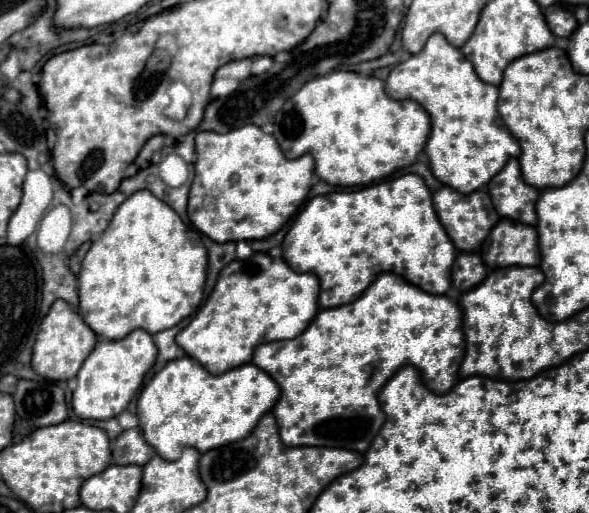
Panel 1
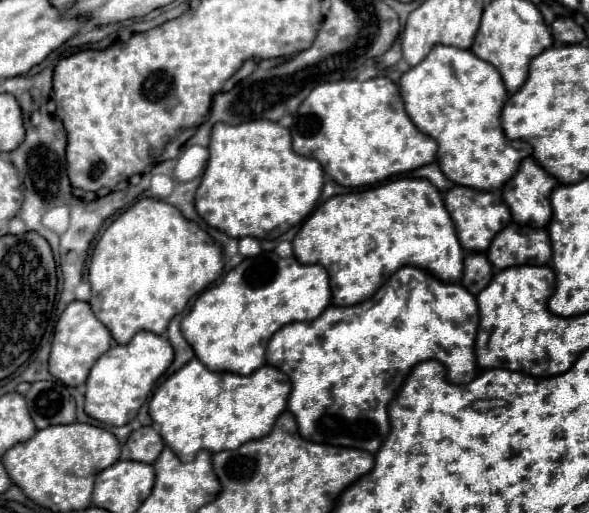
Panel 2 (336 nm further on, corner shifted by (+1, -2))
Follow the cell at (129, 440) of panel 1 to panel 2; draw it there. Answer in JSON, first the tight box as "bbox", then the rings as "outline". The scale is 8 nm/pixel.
{"bbox":[127,426,163,464],"outline":[[[143,426],[139,430],[133,430],[127,438],[127,448],[131,452],[131,460],[153,464],[155,458],[163,450],[163,440],[159,432],[153,426]]]}

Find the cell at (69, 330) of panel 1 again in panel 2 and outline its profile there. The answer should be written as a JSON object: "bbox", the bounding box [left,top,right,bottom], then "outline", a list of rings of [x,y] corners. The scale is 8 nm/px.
{"bbox":[49,302,111,386],"outline":[[[71,302],[63,310],[57,320],[51,356],[49,356],[49,372],[67,386],[81,386],[87,380],[91,366],[97,362],[101,354],[111,348],[111,334],[109,330],[97,320],[91,306],[87,302]]]}

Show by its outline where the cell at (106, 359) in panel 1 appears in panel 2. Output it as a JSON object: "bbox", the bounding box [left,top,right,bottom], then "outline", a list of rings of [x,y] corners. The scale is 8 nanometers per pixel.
{"bbox":[85,332,173,426],"outline":[[[137,332],[135,338],[125,346],[109,348],[91,368],[89,378],[85,382],[85,414],[107,424],[107,426],[123,426],[129,424],[145,398],[151,394],[157,378],[169,368],[173,362],[173,348],[165,336],[153,332]]]}

